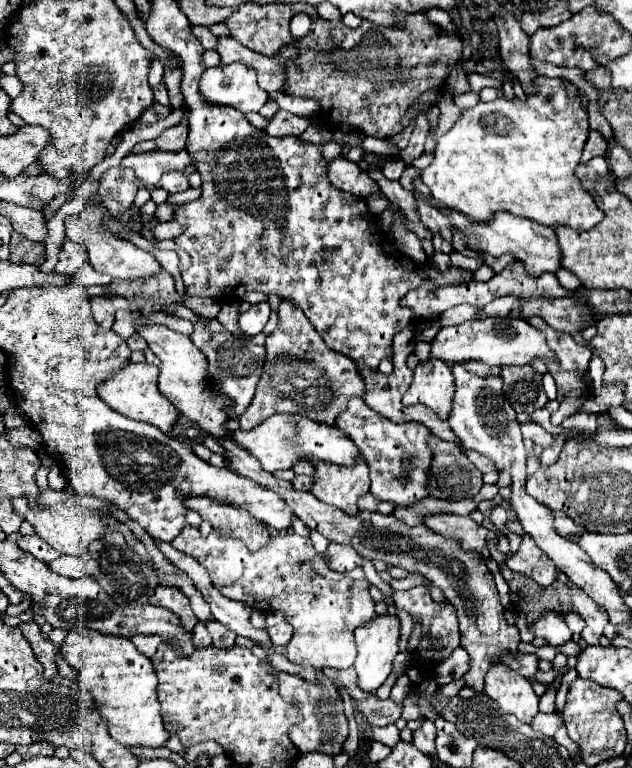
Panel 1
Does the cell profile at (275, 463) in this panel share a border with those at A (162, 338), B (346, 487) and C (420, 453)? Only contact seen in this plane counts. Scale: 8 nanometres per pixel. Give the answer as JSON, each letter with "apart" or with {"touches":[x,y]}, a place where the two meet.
{"A":{"touches":[222,435]},"B":{"touches":[337,463]},"C":{"touches":[348,437]}}

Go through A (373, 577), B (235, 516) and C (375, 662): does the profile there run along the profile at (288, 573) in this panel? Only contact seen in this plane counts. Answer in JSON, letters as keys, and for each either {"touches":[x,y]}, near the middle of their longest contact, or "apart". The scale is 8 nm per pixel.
{"A":{"touches":[369,582]},"B":{"touches":[241,539]},"C":{"touches":[355,638]}}

